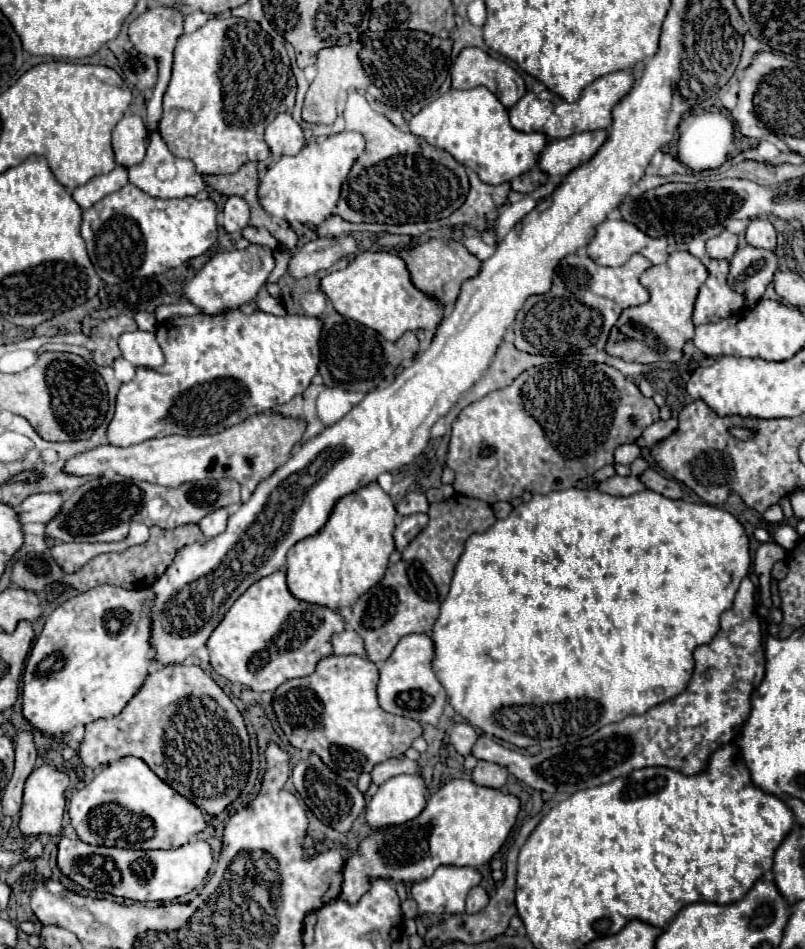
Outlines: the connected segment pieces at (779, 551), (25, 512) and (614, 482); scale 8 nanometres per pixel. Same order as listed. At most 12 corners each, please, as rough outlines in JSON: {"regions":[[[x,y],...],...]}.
{"regions":[[[776,541],[762,543],[754,555],[761,600],[768,609],[772,565],[786,559]],[[36,493],[18,507],[20,523],[50,521],[62,493]],[[614,475],[596,489],[608,495],[632,495],[644,485],[638,477]]]}

